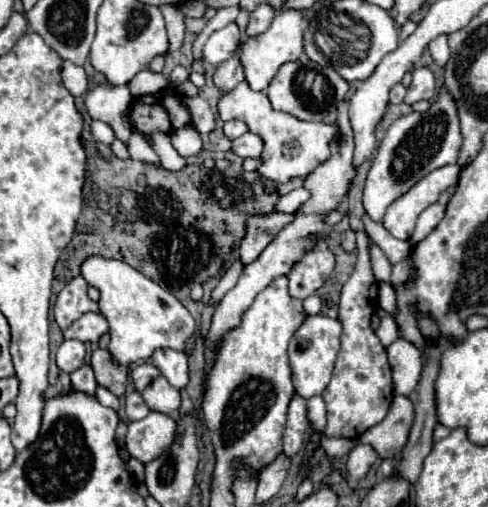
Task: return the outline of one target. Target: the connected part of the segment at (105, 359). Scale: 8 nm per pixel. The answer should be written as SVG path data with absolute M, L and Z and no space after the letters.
M102 348L94 350L94 354L90 358L90 366L94 368L94 376L96 376L96 382L100 386L110 390L118 398L124 396L128 370L126 368L118 368L118 364L114 364L110 360L110 352L106 352Z

